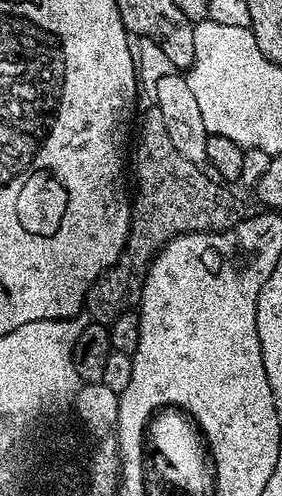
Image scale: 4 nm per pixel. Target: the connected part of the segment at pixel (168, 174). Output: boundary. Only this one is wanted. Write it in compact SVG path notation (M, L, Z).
M149 108L140 126L140 143L136 146L136 190L134 186L130 198L132 223L128 239L116 263L111 269L103 270L90 288L86 310L92 313L91 321L109 324L122 312L139 307L148 266L171 238L180 234L210 234L236 225L236 198L223 188L228 189L203 165L186 160L186 156L174 148L162 112Z

